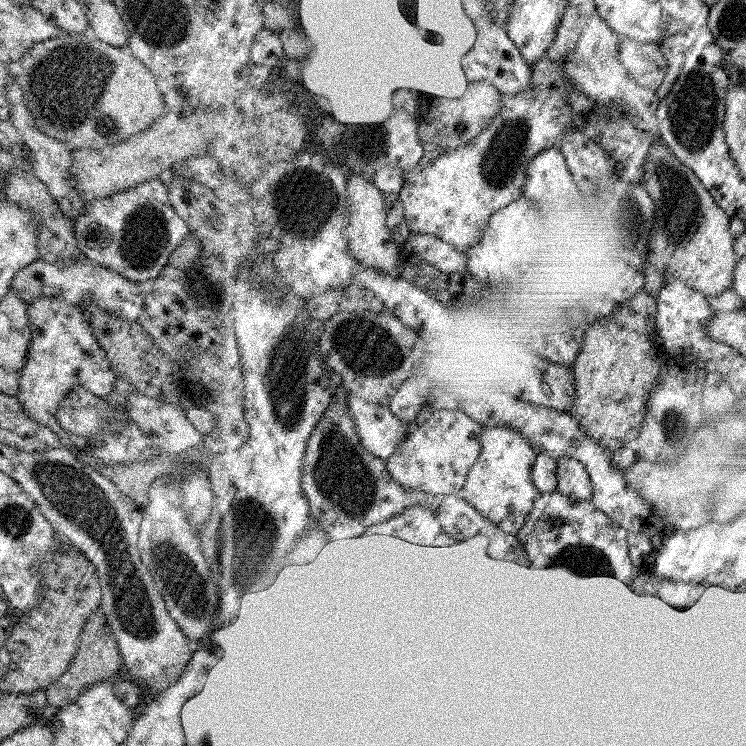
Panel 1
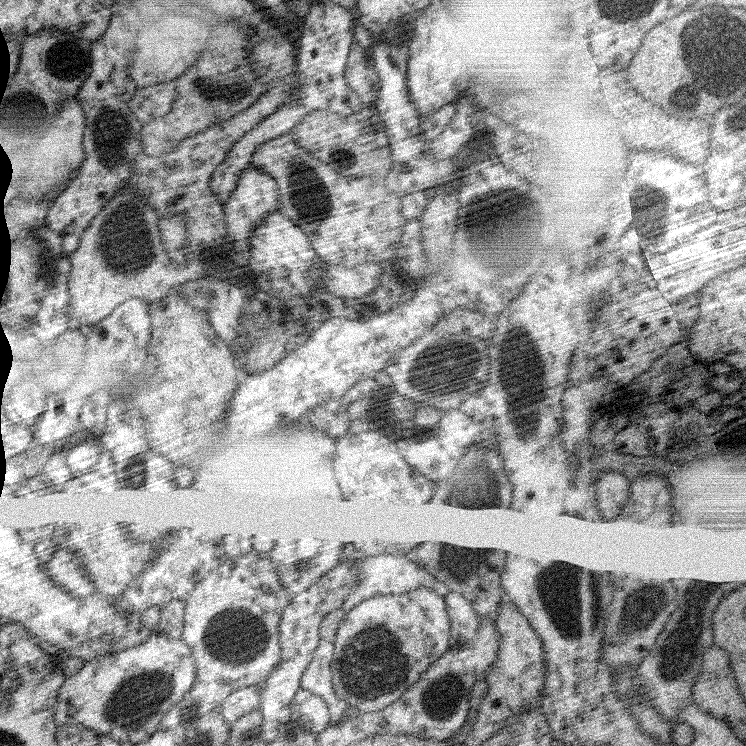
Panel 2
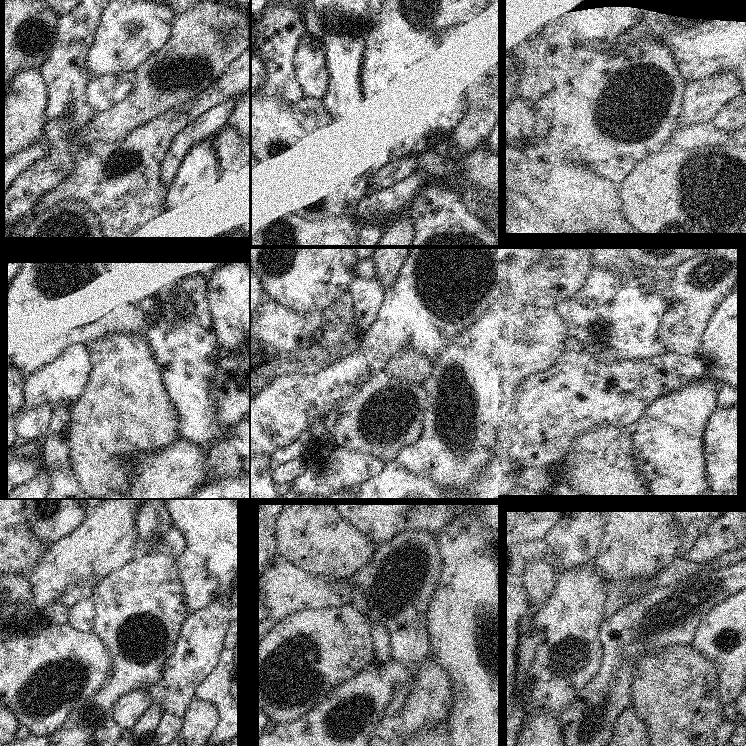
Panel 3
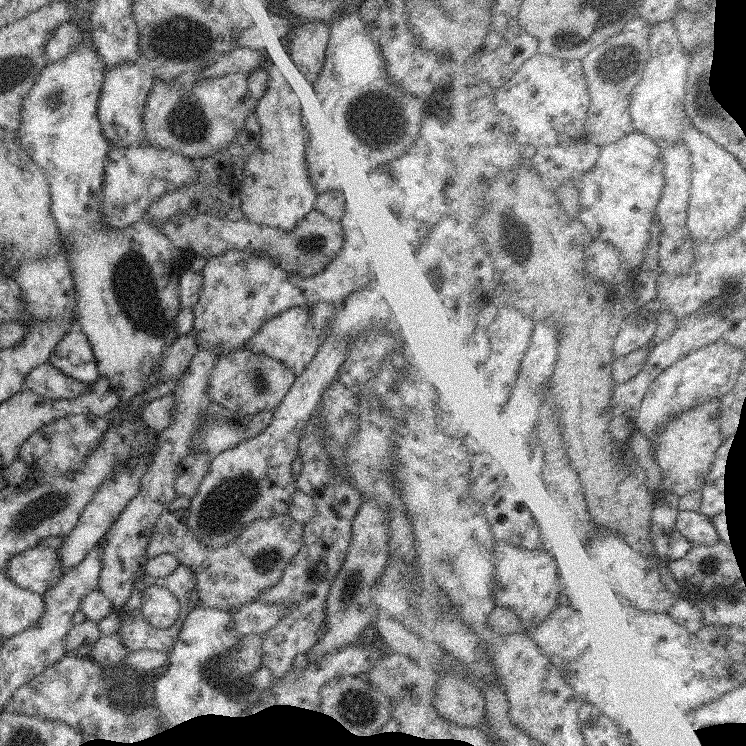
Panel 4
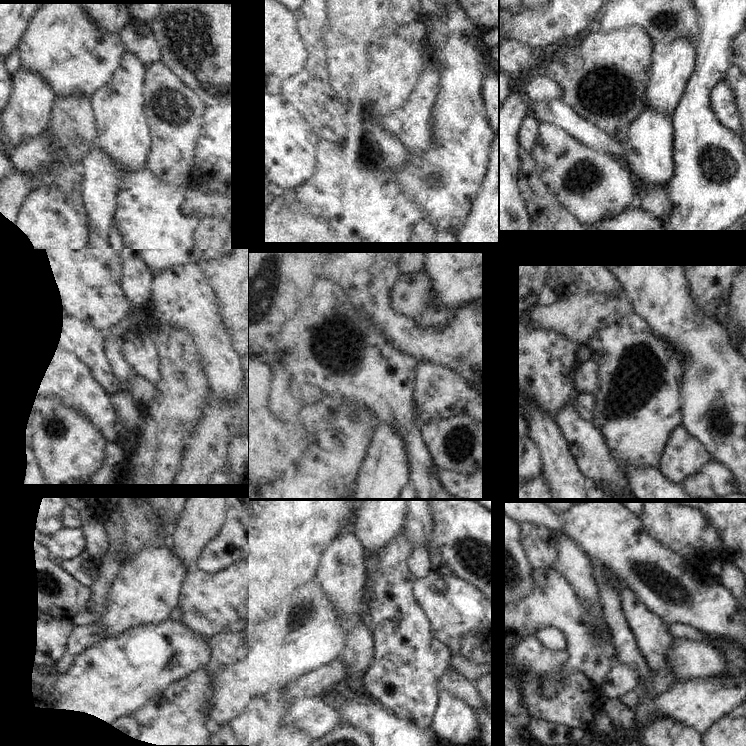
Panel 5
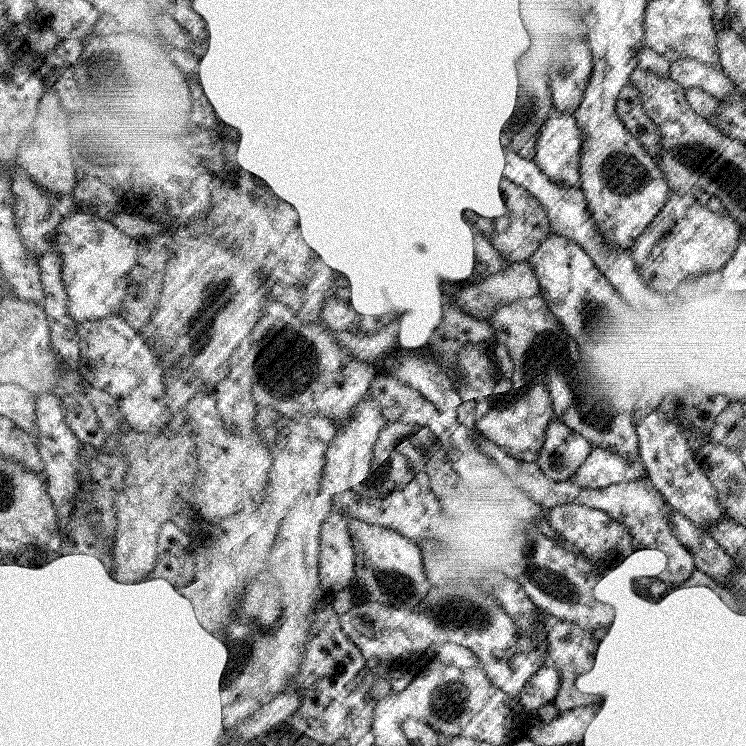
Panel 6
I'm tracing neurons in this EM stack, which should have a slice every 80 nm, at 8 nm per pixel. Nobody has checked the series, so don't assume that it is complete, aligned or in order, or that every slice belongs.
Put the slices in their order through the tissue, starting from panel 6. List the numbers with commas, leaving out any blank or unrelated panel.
6, 5, 4, 3, 2, 1

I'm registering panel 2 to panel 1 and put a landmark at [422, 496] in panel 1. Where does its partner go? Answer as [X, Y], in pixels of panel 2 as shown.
[389, 553]

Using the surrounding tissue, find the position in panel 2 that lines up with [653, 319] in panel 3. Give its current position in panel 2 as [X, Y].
[691, 183]

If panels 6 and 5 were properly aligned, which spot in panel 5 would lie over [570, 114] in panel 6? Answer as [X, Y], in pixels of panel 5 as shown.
[668, 100]

